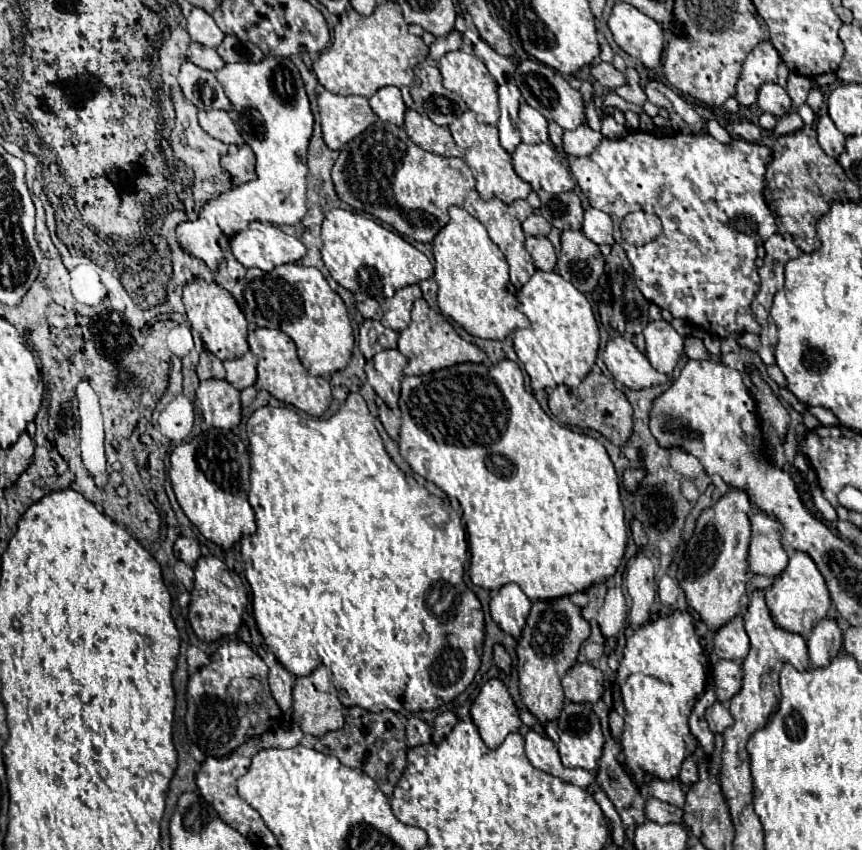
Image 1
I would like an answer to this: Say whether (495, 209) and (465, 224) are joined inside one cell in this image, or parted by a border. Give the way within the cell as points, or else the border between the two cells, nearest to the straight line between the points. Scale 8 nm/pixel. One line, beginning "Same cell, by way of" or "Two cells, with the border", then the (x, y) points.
Two cells, with the border (458, 206), (466, 210), (466, 212), (469, 212), (472, 216), (474, 216), (474, 218), (477, 218), (486, 227), (488, 235)

